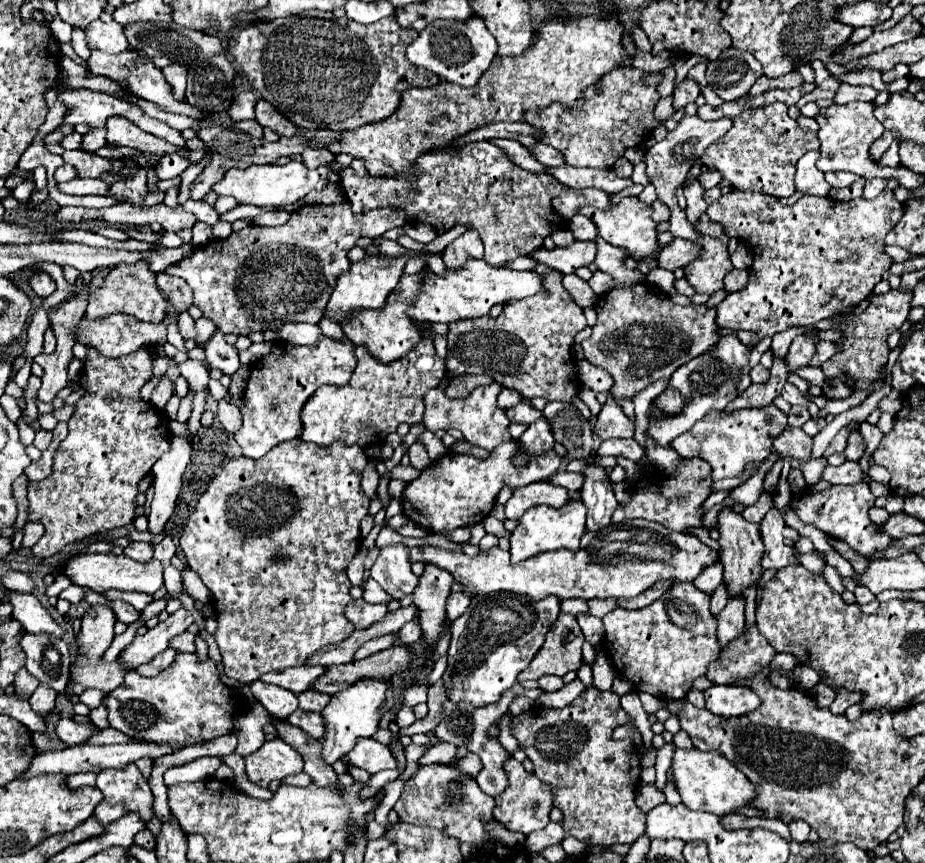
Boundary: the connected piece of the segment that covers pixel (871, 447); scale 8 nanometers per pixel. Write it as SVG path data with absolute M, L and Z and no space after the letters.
M863 422L863 424L859 426L859 432L863 434L863 438L865 438L865 442L867 442L865 452L867 452L867 454L875 452L875 448L879 446L879 442L881 442L881 438L883 438L883 432L881 432L875 424L869 424L869 422Z

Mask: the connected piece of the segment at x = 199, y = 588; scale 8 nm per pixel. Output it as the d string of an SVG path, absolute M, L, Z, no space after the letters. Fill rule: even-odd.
M183 570L183 584L185 584L185 590L195 600L201 600L203 604L207 604L211 600L211 590L201 582L201 578L193 570Z

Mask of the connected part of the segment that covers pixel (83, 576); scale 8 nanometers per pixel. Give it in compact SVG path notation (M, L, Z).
M115 554L75 556L75 558L65 562L63 574L69 576L73 584L89 586L95 592L117 588L117 590L135 590L135 592L155 594L159 588L165 586L165 582L163 582L163 564L159 564L159 560L153 558L153 560L149 560L149 564L137 564L135 560L129 560L125 554L121 554L121 556L115 556Z

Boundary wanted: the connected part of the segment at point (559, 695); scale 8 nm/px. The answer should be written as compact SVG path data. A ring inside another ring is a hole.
M575 678L571 684L565 684L561 690L557 690L553 694L543 694L537 702L547 706L547 708L563 708L563 706L571 704L573 698L579 696L583 690L585 690L583 682L579 678Z

